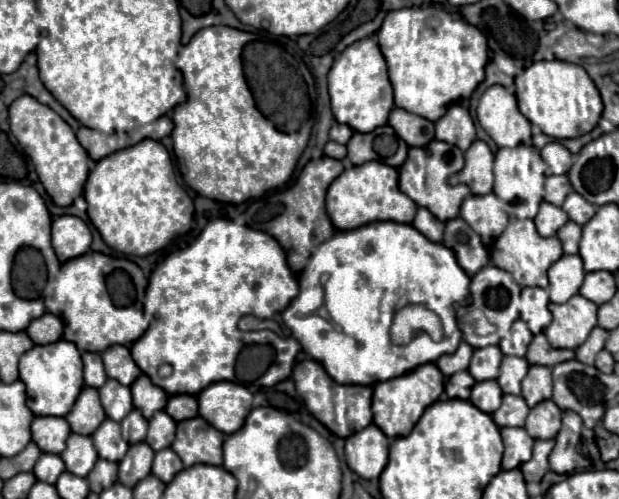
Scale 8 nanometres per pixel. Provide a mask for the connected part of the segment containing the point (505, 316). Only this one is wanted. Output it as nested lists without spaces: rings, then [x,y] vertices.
[[[489,264],[487,268],[479,270],[473,280],[471,280],[471,310],[483,310],[483,314],[489,318],[491,324],[495,324],[495,332],[487,334],[487,336],[479,336],[475,334],[473,326],[461,326],[463,332],[463,340],[467,340],[467,344],[471,344],[473,348],[483,348],[487,344],[497,344],[501,338],[507,338],[511,334],[511,326],[513,322],[519,318],[519,294],[521,294],[521,286],[515,282],[515,278],[509,272],[503,272],[501,268],[495,268],[493,264]]]

